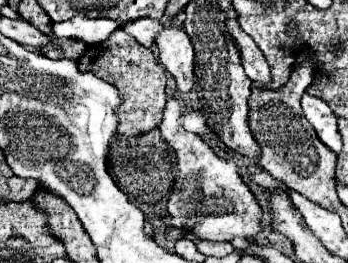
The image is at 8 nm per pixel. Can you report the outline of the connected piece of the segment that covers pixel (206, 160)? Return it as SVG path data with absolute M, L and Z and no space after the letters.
M168 97L160 133L178 157L178 173L168 199L168 213L172 215L170 225L184 227L190 233L210 241L232 241L236 237L252 241L266 229L268 213L260 207L256 195L242 181L238 165L232 159L220 157L196 133L186 131L180 123L180 113L180 101L176 97Z

